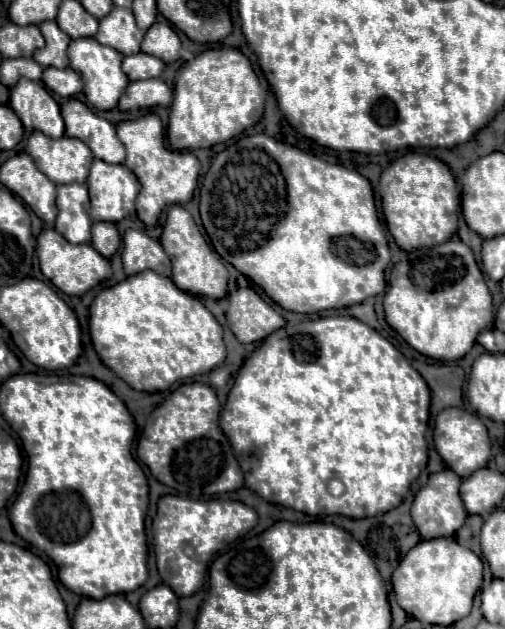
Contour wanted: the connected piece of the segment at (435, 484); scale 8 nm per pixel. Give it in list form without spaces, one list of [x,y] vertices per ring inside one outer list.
[[[450,468],[432,474],[428,480],[428,486],[424,486],[412,504],[412,520],[420,532],[422,538],[430,540],[430,538],[438,538],[438,536],[454,536],[456,530],[464,524],[468,512],[458,496],[458,488],[460,488],[460,476],[456,476],[456,472],[452,472]]]

